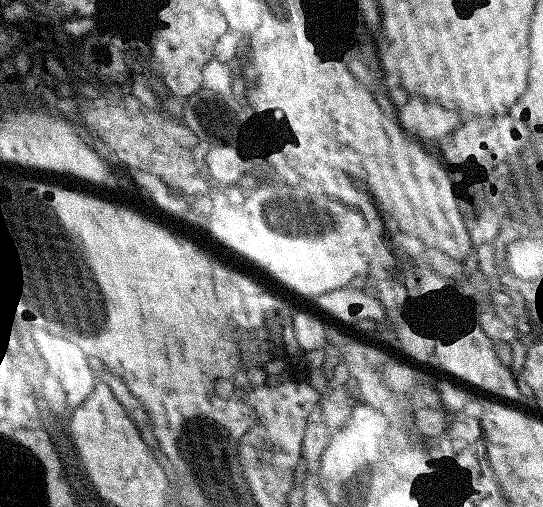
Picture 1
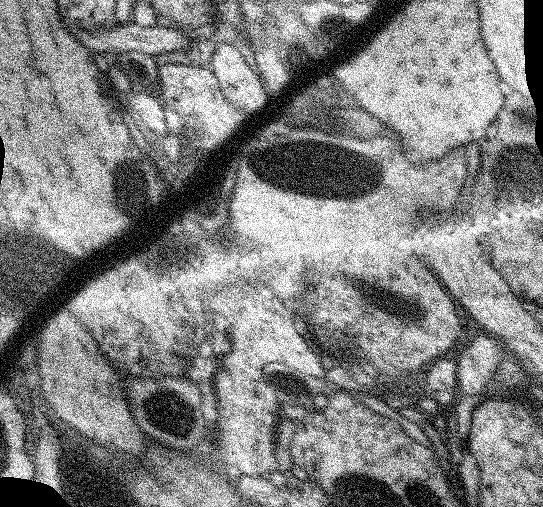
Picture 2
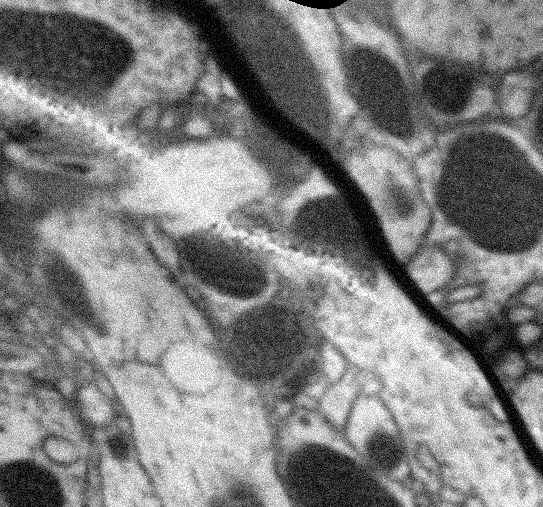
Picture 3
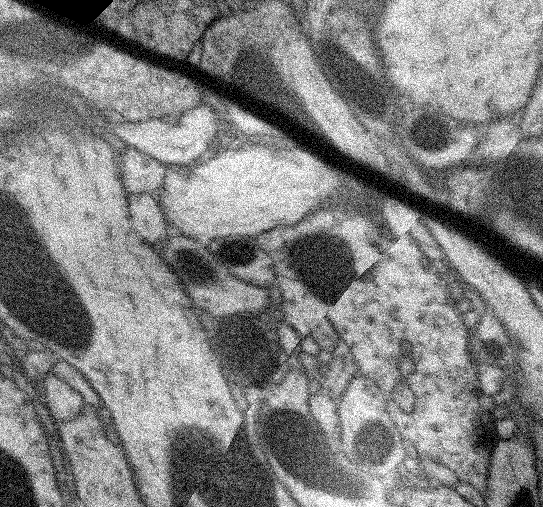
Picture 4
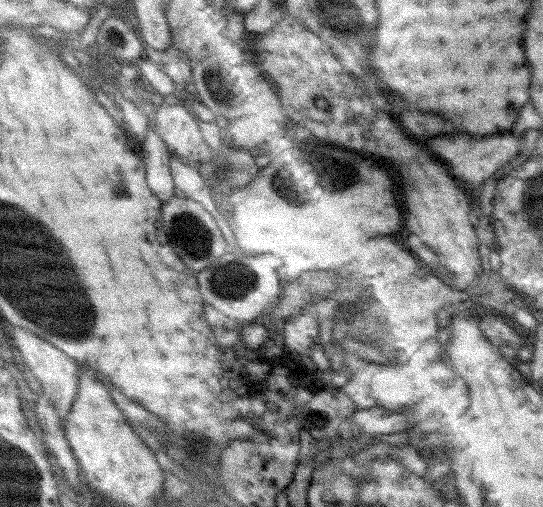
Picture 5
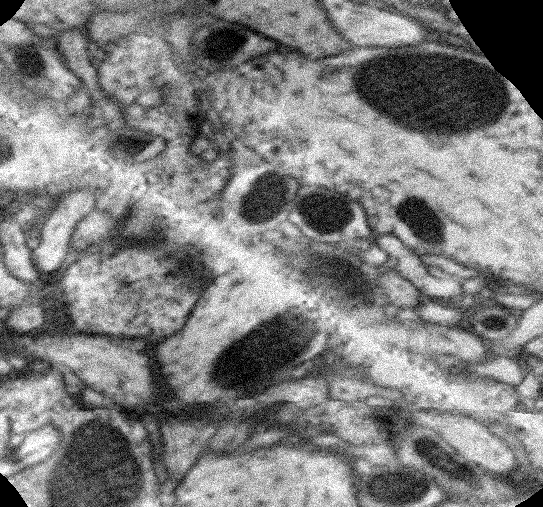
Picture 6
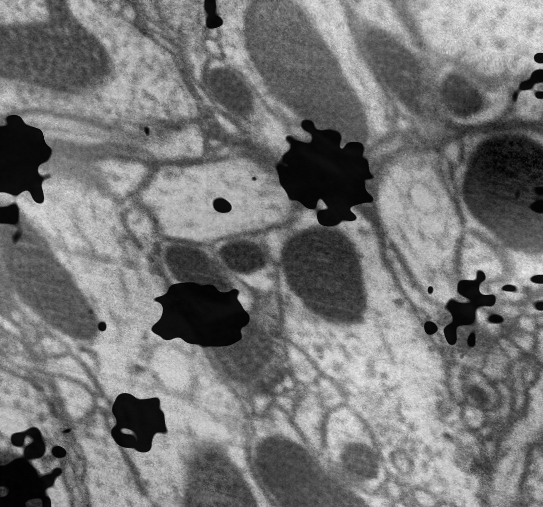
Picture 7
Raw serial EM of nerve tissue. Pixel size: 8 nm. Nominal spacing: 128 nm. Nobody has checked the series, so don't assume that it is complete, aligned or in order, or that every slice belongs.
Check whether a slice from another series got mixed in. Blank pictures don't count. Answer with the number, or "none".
none

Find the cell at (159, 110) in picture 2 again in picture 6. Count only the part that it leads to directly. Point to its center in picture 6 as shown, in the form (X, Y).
(407, 264)

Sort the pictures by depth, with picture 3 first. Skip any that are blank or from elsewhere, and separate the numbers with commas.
3, 7, 4, 1, 5, 6, 2

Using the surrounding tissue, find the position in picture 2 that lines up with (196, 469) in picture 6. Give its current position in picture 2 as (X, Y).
(452, 135)

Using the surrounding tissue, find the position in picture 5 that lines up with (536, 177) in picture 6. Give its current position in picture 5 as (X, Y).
(1, 137)

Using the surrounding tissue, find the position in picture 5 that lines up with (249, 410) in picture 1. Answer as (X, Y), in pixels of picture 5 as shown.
(241, 418)

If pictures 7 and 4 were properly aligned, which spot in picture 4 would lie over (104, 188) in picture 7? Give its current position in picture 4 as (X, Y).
(102, 183)

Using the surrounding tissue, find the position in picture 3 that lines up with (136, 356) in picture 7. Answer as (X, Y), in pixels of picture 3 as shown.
(155, 356)

